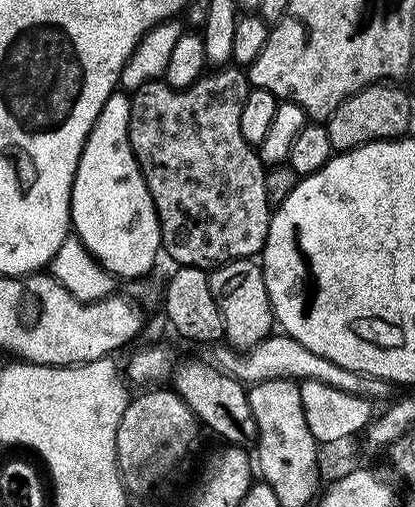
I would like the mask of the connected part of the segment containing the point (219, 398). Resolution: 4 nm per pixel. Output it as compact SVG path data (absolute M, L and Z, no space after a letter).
M189 359L186 363L178 362L171 376L171 387L180 395L181 400L189 406L191 411L195 413L195 417L202 428L209 430L210 427L219 438L226 439L224 441L226 444L249 449L258 442L257 422L255 421L255 413L249 404L249 393L246 384L225 374L212 362L200 363L197 359Z

